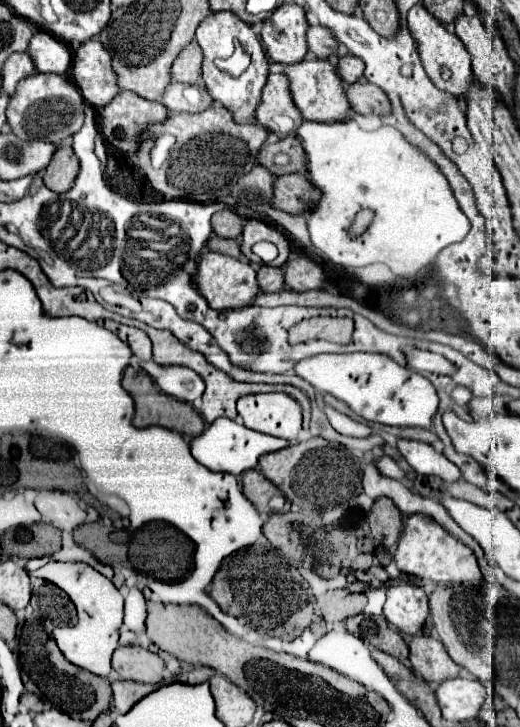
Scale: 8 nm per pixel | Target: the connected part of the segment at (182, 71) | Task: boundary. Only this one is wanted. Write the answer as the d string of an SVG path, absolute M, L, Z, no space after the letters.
M191 41L175 59L171 73L173 79L179 83L197 83L201 79L201 63L203 63L203 53L197 41Z

